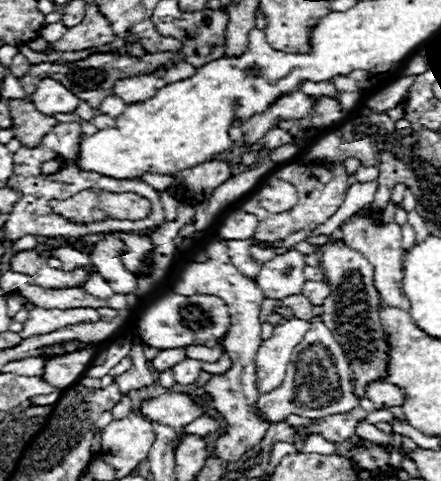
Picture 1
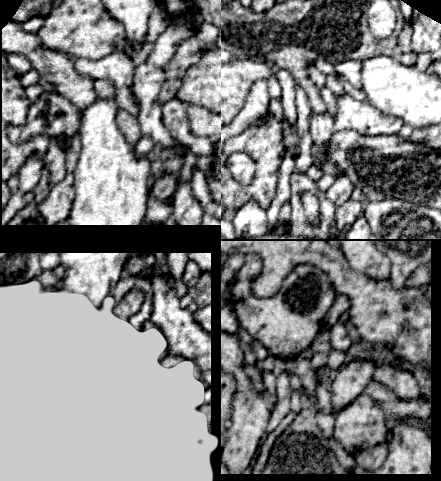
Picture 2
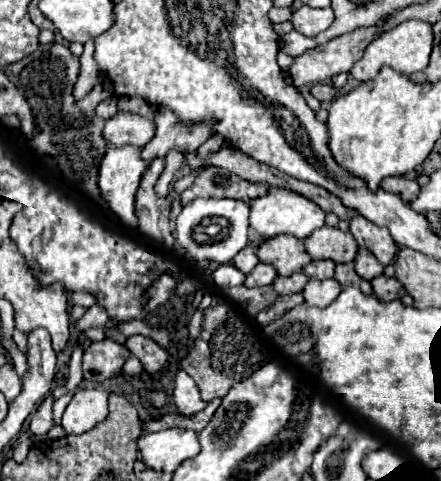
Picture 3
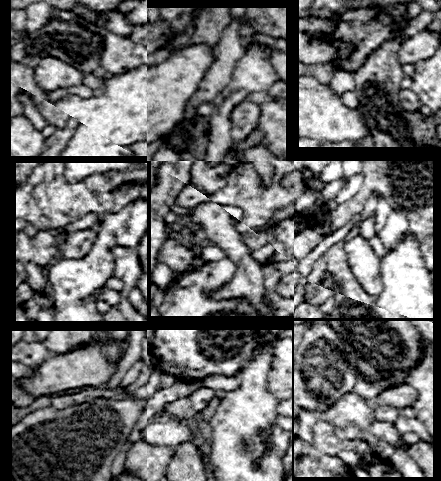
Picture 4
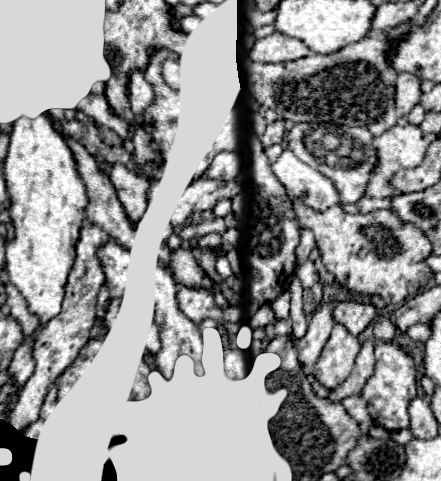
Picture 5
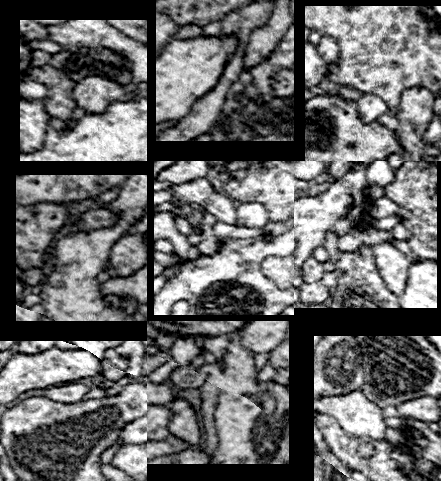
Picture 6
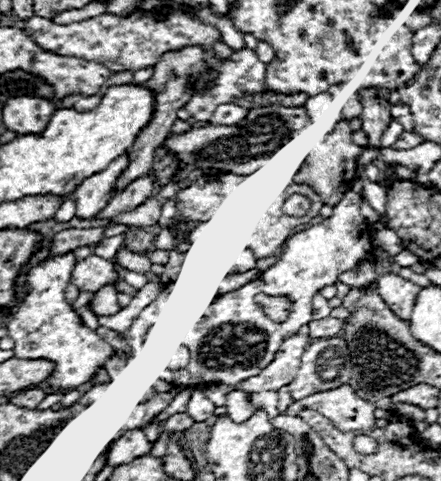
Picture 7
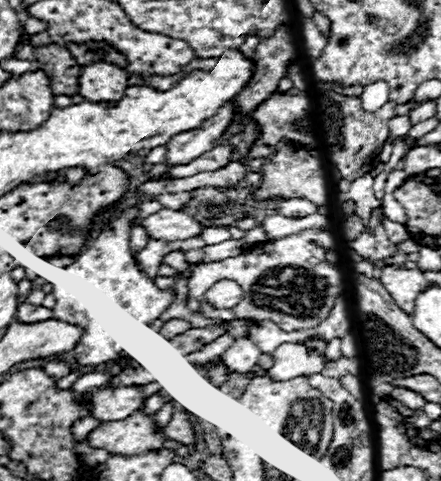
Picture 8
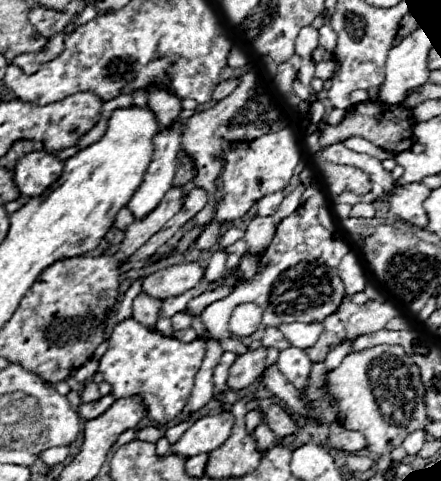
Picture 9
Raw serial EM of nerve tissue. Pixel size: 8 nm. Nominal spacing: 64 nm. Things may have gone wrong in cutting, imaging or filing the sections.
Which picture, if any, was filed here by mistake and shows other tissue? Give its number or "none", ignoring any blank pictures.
3

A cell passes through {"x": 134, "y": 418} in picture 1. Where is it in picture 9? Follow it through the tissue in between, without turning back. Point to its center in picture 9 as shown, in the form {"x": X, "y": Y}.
{"x": 237, "y": 457}

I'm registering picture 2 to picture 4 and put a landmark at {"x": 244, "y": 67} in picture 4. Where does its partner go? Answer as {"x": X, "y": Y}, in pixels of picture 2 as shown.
{"x": 132, "y": 91}

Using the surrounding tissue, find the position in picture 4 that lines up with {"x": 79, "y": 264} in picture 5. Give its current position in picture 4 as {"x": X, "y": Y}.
{"x": 123, "y": 181}

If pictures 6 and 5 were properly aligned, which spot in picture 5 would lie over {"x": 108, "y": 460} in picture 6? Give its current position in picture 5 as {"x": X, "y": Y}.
{"x": 321, "y": 397}

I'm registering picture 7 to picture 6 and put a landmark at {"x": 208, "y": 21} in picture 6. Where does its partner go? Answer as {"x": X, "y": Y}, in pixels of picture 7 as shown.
{"x": 141, "y": 60}

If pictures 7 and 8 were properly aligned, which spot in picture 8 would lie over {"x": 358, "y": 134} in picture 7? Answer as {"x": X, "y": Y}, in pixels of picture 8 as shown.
{"x": 395, "y": 120}

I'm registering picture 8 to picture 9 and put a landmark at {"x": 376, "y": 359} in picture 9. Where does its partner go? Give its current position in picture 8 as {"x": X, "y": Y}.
{"x": 308, "y": 401}

